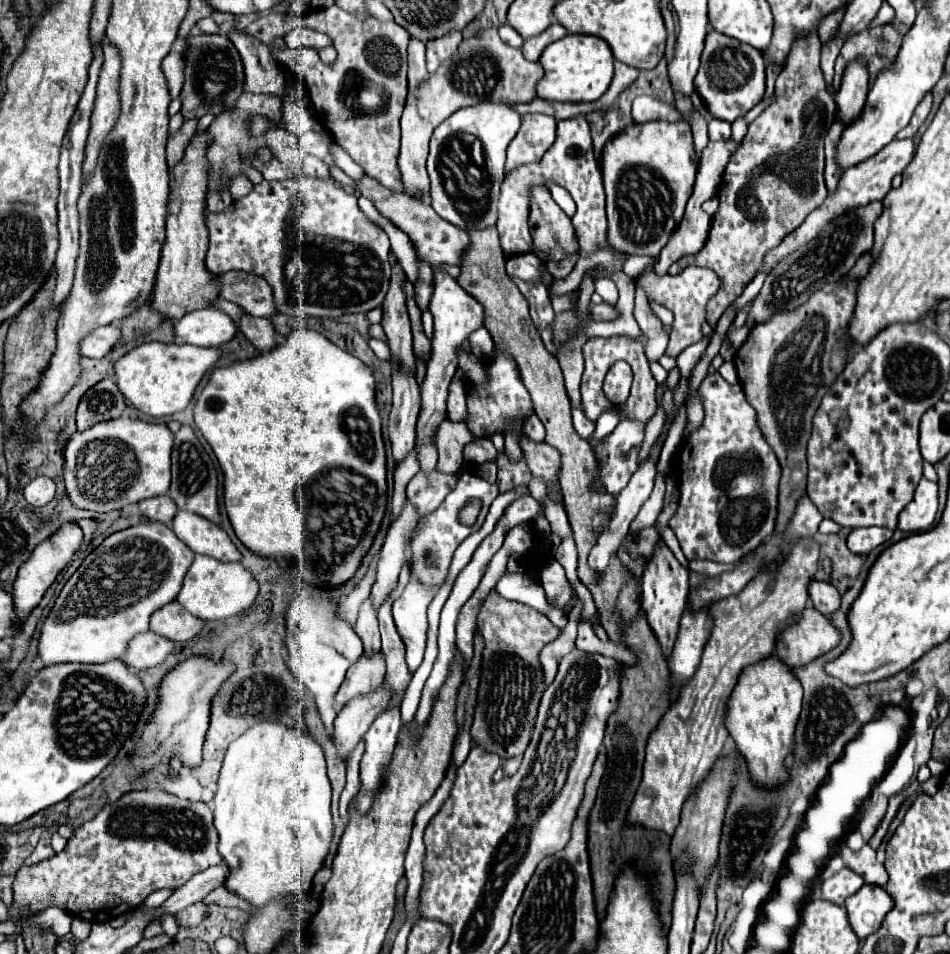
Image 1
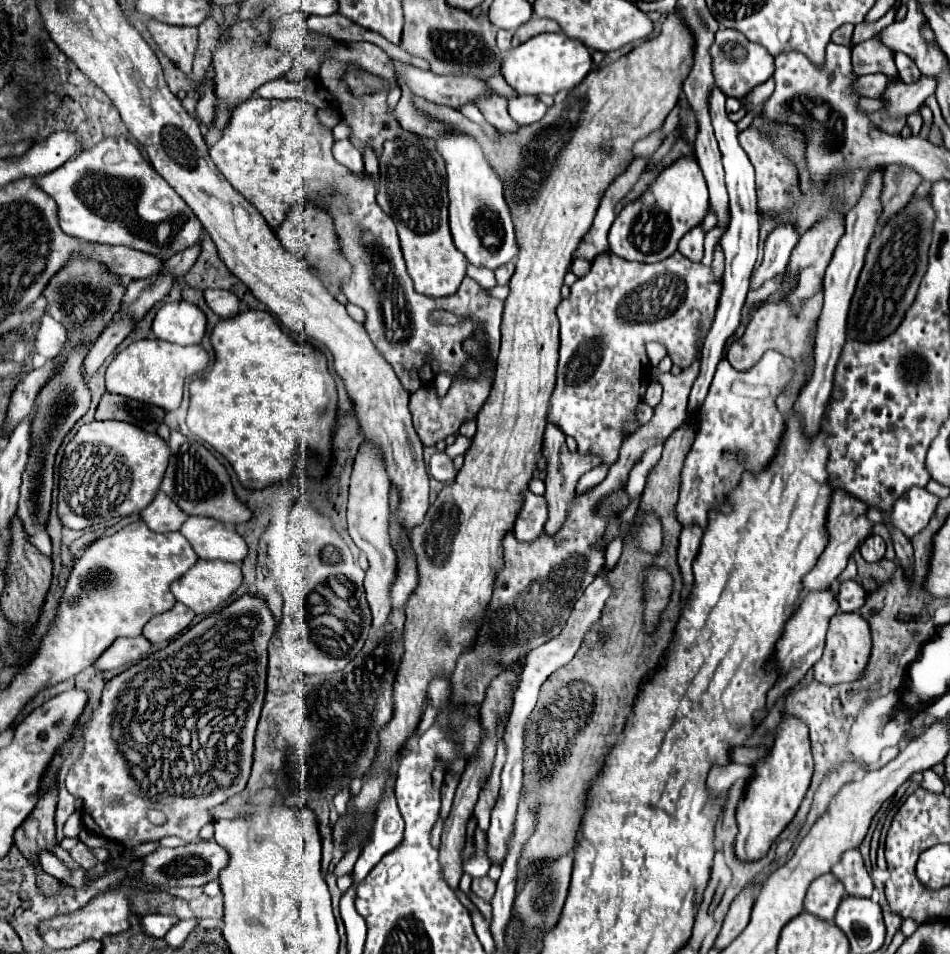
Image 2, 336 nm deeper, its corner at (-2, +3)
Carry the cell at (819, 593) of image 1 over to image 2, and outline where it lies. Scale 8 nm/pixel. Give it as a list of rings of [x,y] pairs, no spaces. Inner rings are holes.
[[[842,581],[834,597],[840,611],[858,611],[866,601],[866,591],[856,581]]]

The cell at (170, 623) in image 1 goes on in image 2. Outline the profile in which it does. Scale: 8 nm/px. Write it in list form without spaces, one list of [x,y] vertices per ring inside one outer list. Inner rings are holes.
[[[176,603],[170,611],[156,615],[154,619],[150,619],[144,629],[142,635],[150,641],[150,643],[166,643],[170,639],[174,639],[176,635],[180,635],[184,629],[190,627],[192,619],[194,619],[194,611],[188,609],[182,603]]]

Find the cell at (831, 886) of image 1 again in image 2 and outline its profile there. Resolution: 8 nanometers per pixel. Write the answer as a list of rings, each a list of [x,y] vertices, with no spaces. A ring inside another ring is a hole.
[[[826,873],[826,875],[814,879],[812,885],[808,887],[804,911],[812,913],[824,921],[834,921],[834,915],[836,915],[836,909],[838,909],[838,903],[842,897],[844,897],[842,883],[832,873]]]

